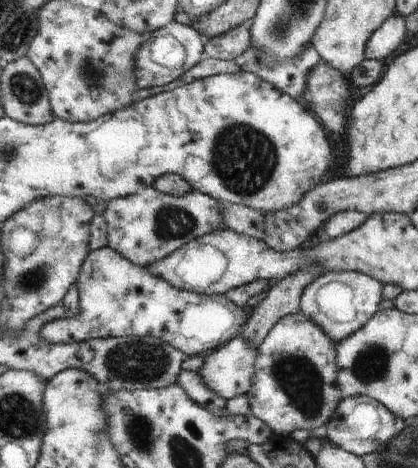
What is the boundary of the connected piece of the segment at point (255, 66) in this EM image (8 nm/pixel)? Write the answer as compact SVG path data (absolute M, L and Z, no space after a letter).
M312 44L304 48L305 50L294 63L273 63L272 61L262 63L261 59L257 58L257 51L252 46L236 57L235 61L242 71L259 76L280 92L298 100L298 98L304 97L307 90L306 83L309 72L322 62L321 56Z

